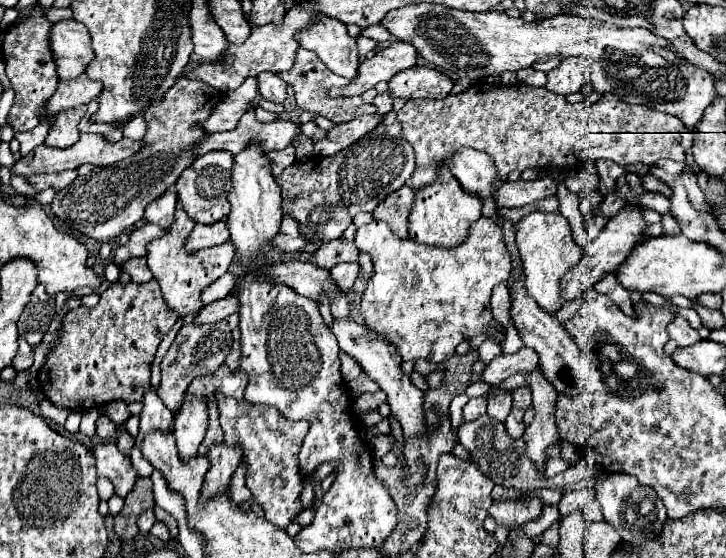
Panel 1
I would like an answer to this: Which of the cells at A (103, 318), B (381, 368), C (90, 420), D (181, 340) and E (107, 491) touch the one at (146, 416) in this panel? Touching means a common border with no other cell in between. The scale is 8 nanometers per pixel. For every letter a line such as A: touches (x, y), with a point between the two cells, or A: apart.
A: touches (145, 393)
B: apart
C: apart
D: touches (164, 404)
E: apart

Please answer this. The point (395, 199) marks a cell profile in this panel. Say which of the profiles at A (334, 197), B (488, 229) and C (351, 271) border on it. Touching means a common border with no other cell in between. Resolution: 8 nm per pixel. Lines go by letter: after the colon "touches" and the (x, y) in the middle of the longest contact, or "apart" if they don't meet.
A: touches (387, 195)
B: touches (391, 228)
C: apart

